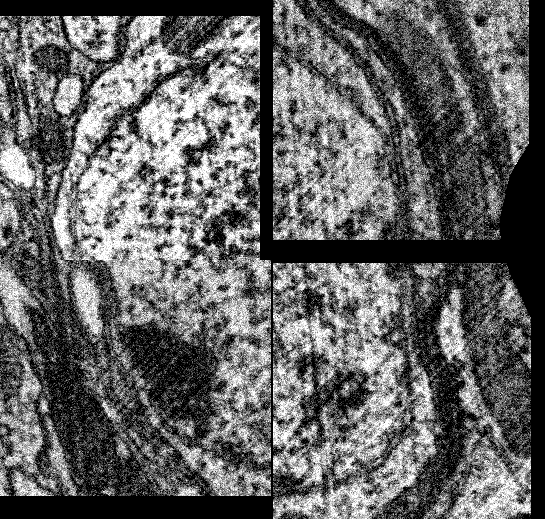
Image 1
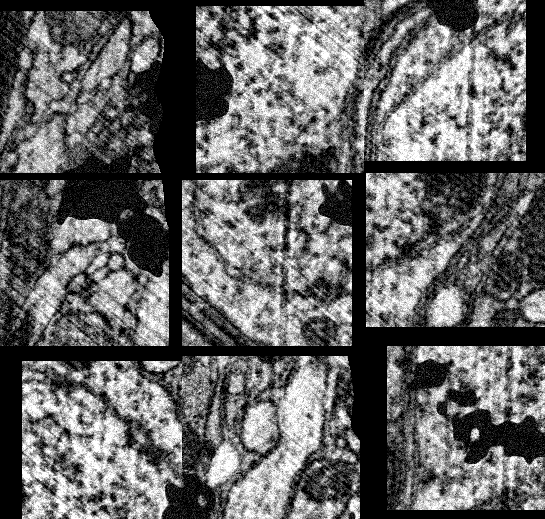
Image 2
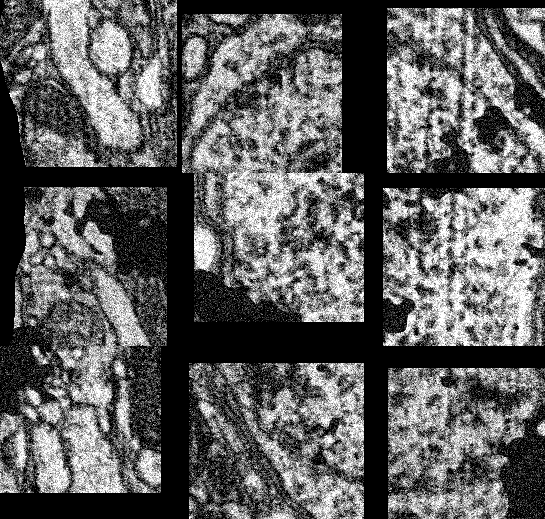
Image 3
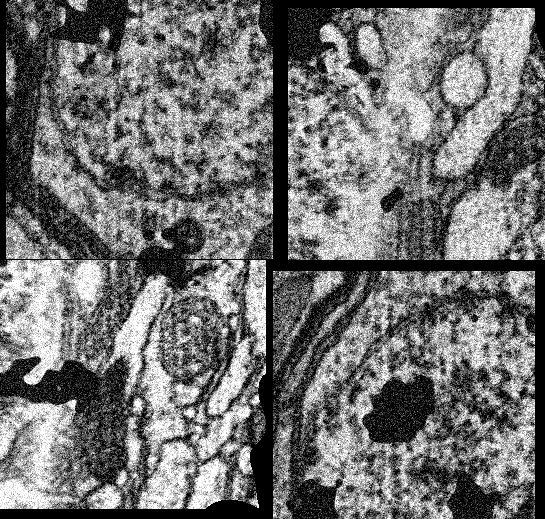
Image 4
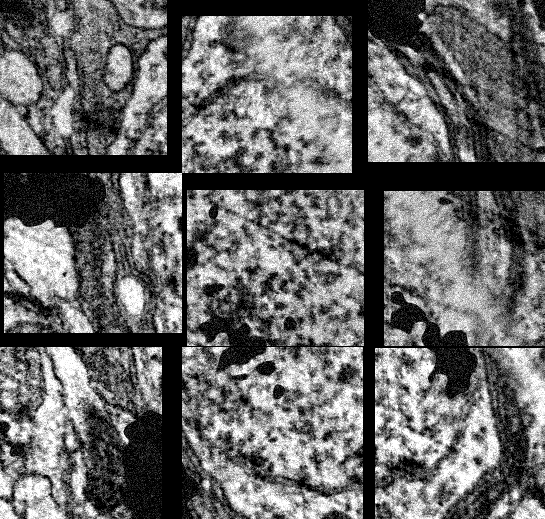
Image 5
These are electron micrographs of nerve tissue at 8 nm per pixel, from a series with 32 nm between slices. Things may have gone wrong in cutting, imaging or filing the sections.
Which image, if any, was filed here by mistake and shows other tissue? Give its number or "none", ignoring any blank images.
none

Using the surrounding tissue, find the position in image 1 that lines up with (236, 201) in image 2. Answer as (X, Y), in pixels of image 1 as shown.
(367, 392)

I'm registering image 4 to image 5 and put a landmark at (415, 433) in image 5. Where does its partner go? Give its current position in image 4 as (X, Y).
(114, 143)

